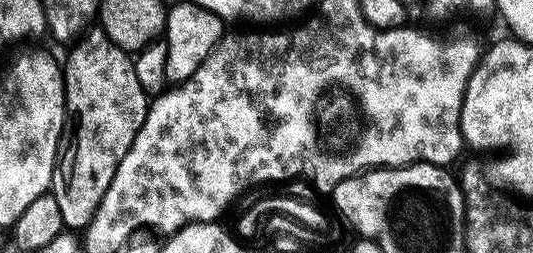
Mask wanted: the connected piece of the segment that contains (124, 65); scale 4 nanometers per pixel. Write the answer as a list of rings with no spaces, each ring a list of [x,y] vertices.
[[[92,27],[75,46],[67,56],[67,64],[65,60],[69,123],[49,189],[50,195],[57,198],[67,230],[83,230],[91,223],[117,174],[117,166],[121,166],[141,130],[149,107],[147,91],[137,82],[134,59],[114,44],[102,28]]]

